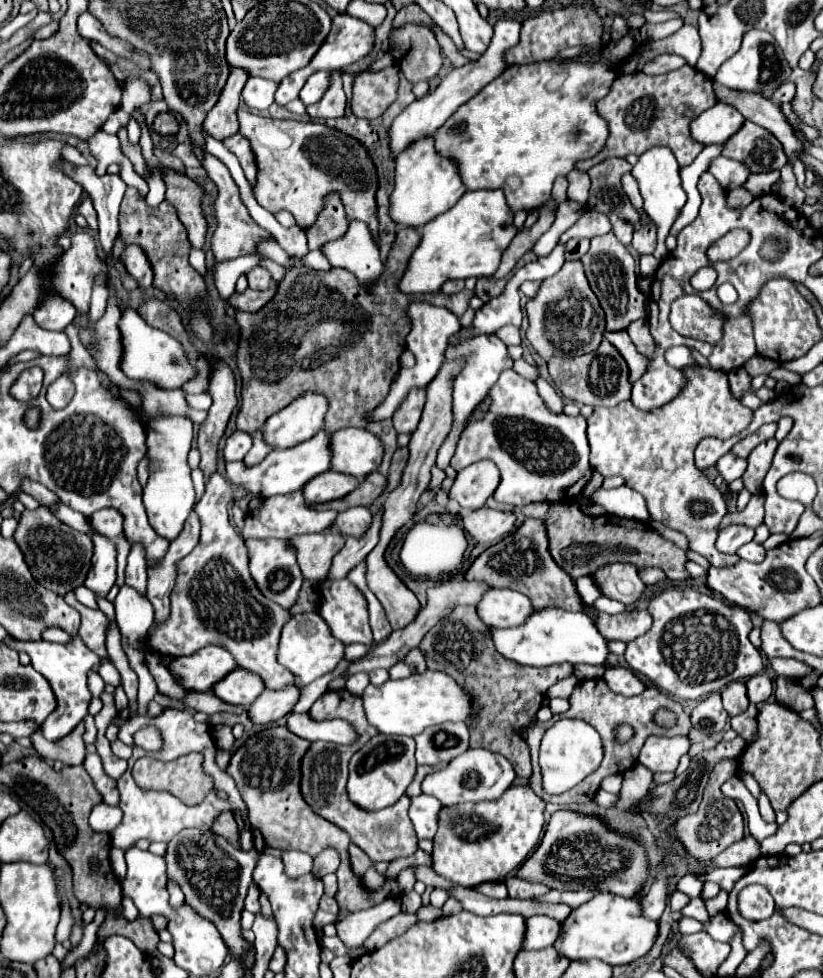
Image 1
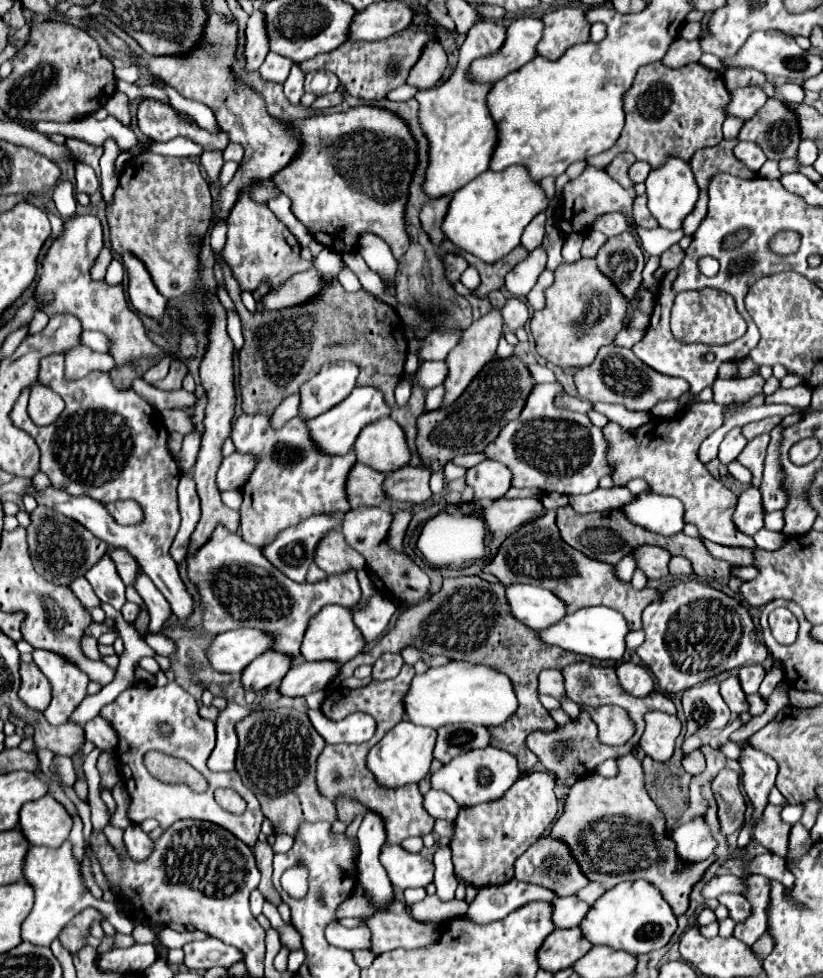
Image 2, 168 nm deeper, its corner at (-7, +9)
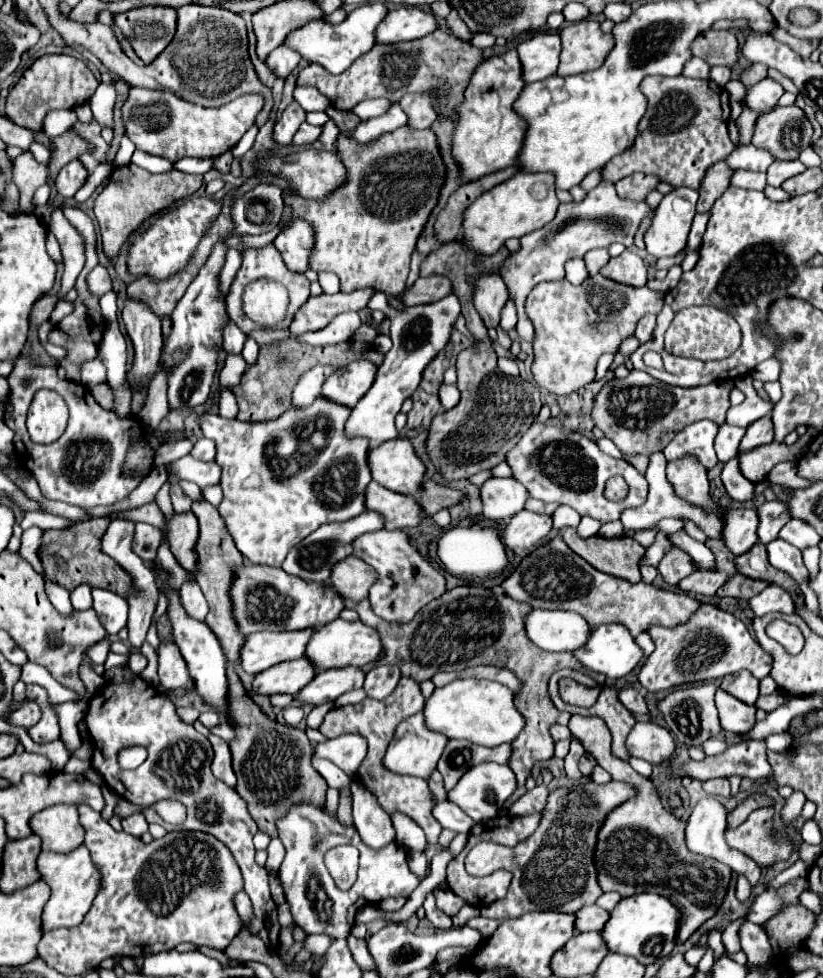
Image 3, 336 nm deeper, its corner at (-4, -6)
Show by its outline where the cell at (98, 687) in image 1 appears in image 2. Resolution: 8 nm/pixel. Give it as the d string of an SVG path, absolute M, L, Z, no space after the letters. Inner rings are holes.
M88 635L82 637L82 651L84 651L86 657L100 659L100 653L98 653L98 647L96 645L98 645L98 641L94 637L88 637Z

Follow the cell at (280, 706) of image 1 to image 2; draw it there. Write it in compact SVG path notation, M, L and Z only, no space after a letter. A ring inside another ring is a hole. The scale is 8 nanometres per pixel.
M304 661L286 673L278 689L282 695L302 697L326 689L332 683L332 677L336 677L336 673L340 673L340 665L336 661Z

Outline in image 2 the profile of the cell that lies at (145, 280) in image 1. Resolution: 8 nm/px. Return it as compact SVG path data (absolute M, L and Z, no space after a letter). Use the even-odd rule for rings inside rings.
M124 253L122 261L124 261L124 269L128 273L130 305L138 313L160 321L164 317L164 311L166 311L166 303L168 303L166 297L158 293L158 289L154 287L152 279L150 279L150 273L132 253Z

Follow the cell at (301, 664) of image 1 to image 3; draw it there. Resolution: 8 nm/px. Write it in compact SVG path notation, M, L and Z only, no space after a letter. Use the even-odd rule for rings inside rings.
M341 618L321 626L319 630L313 632L305 656L307 660L317 668L317 670L327 670L327 668L345 668L345 666L365 666L369 662L373 662L379 652L381 652L381 640L377 636L377 632L369 626L365 626L363 622L345 622Z

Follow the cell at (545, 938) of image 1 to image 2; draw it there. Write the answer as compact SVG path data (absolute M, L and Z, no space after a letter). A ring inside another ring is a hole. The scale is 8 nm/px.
M560 897L554 901L554 923L558 929L568 929L568 927L578 927L580 921L586 917L588 909L592 909L592 905L588 905L586 901L580 901L578 897Z

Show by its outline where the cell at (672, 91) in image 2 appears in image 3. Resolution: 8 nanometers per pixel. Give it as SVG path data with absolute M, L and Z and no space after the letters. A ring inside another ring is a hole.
M645 76L641 92L647 98L647 110L637 126L639 134L631 148L609 160L601 168L601 180L617 182L633 172L653 174L671 186L687 186L697 190L705 170L717 160L733 152L733 142L727 132L729 96L725 88L713 80L693 80L685 76Z

